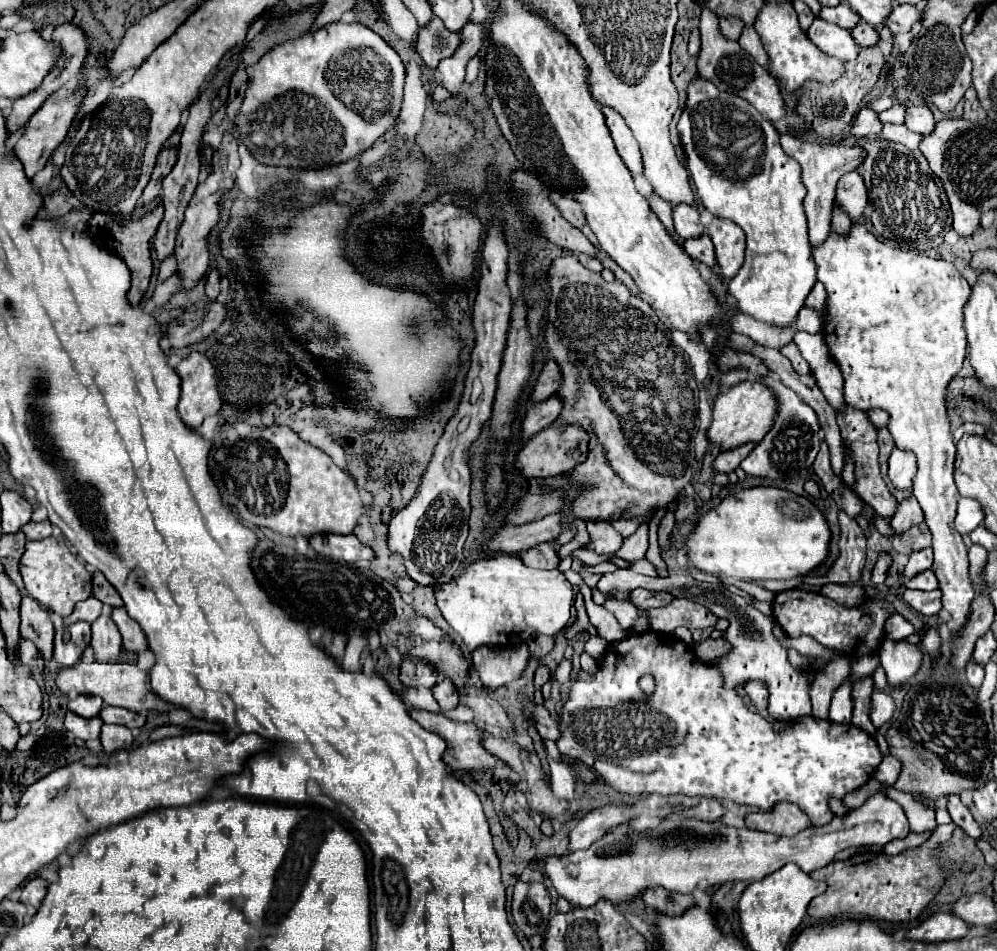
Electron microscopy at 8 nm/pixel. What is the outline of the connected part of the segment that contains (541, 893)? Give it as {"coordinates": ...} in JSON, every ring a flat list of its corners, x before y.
{"coordinates":[[516,883,514,899,512,899,512,917,516,927,526,935,538,935,546,931,548,919,550,919,552,901,542,883]]}

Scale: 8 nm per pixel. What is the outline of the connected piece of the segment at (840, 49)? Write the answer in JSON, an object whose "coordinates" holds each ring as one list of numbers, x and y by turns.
{"coordinates":[[818,17,814,19,814,23,808,29,808,37,814,45,818,45,820,51,824,51,840,61,852,61,858,55,858,45,854,43,848,29,826,23]]}

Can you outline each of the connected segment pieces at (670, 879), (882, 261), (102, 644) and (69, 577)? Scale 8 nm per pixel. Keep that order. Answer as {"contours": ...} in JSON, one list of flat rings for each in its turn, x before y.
{"contours":[[[872,795,866,799,866,803,862,807,848,811,844,817,834,815,828,825,822,825,822,827,812,825,794,837,778,837,772,833,752,831,746,827,736,829,736,827,722,825,722,821,706,823,706,821,688,819,682,815,670,815,670,817,662,819,658,827,646,829,642,833,608,831,602,839,598,839,584,851,574,851,574,853,568,853,562,857,546,857,542,867,560,897,570,901,572,905,590,907,602,897,612,903,628,901,636,893,644,891,646,887,654,887,654,885,662,885,668,891,690,893,700,883,708,883,708,885,722,885,726,881,752,883,752,881,758,881,758,879,770,875,772,871,784,867,786,863,796,863,804,873,812,873,820,867,830,865,834,861,834,857,844,849,866,847,866,845,886,845,888,841,906,837,908,833,910,833,910,825,908,825,904,809,896,801,892,801,888,795]],[[854,223,848,237,830,233,824,245,812,251,816,263,816,277,824,283,828,293,828,311,824,321,824,339,828,343,830,357,836,361,844,375,844,399,850,407,884,409,890,415,888,429,896,441,896,447,910,451,916,457,918,473,914,477,914,497,924,511,924,521,932,533,934,565,932,571,938,577,940,591,944,593,942,605,952,615,950,631,958,633,970,613,970,601,974,599,974,587,968,575,968,549,954,527,958,489,954,485,954,457,956,445,950,433,950,421,946,417,944,391,952,377,958,375,966,357,966,331,964,331,964,307,970,299,970,285,960,271,944,259,920,257,916,253,900,251,892,245,880,243,864,225]],[[108,613,100,615,92,623,92,641,90,641,96,661,102,663,116,663,120,649,122,649,122,637,114,621,110,619]],[[30,521,22,527,22,533,26,535,26,539,40,539,26,543,26,551,20,563,20,575,24,579,28,595,34,597,38,603,48,605,54,613,62,617,70,615,78,601,84,601,92,595,92,581,90,581,92,575,86,571,84,563,60,539,48,537,52,533,52,525,48,521,38,521,38,523]]]}

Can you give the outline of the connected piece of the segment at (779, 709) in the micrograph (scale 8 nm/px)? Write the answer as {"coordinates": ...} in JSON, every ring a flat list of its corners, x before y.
{"coordinates":[[614,571,614,573,604,573,596,587,600,591,612,591,614,597,618,597,618,599,626,599,626,593,630,593,636,587,642,587,642,589,650,589,650,591,666,591,666,593,674,595,676,599,680,597,680,599,694,599,694,603,704,603,704,607,710,613,730,621,730,627,726,629,722,639,726,639,726,643,730,643,732,647,726,655,722,655,722,659,710,661,714,667,718,667,718,671,722,671,726,687,736,689,740,683,750,681,750,679,762,681,762,683,766,683,766,687,770,691,768,713,772,719,792,721,792,719,810,715,810,711,812,711,810,689,820,671,820,665,814,661,810,665,810,669,792,667,792,663,788,661,786,649,772,635,772,619,762,615,750,603,746,603,744,597,734,595,728,589,718,587,714,583,696,581,690,575,678,575,678,573,670,573,666,577,660,577,660,575,648,577,648,575,638,575,632,571]]}

